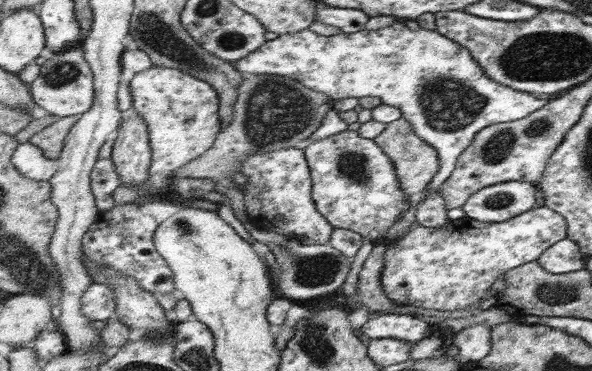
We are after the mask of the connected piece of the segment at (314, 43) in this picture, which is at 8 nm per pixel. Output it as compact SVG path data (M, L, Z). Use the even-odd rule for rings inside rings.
M393 23L381 29L332 36L321 36L308 29L281 34L235 62L239 71L292 78L311 90L326 94L334 102L363 96L380 98L381 103L398 108L413 132L436 150L437 172L428 188L410 198L408 210L386 230L385 243L394 241L398 232L415 222L413 212L418 202L427 193L439 190L443 181L449 180L458 157L482 129L519 121L540 109L531 108L531 94L527 91L503 86L503 83L489 78L467 47L453 39L419 25L419 32L407 28L395 32L391 28ZM403 60L411 60L413 64L399 64Z

